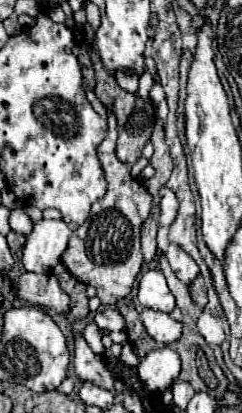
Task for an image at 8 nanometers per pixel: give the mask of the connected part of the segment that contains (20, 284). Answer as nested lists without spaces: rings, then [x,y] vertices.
[[[20,274],[16,282],[16,296],[58,314],[66,314],[70,310],[70,298],[52,274]]]

